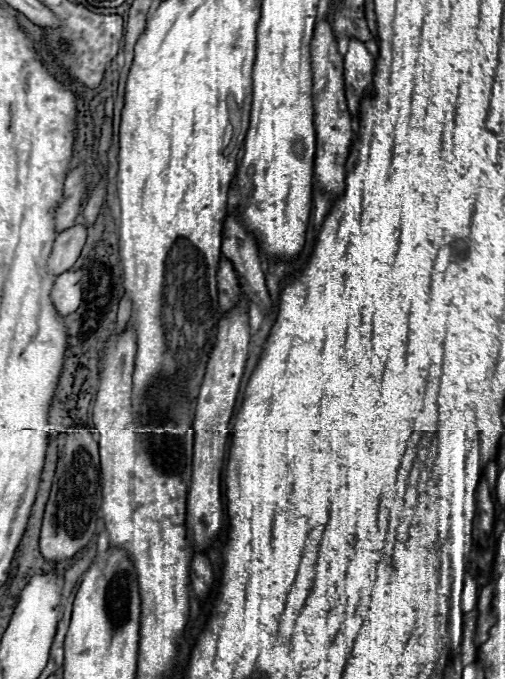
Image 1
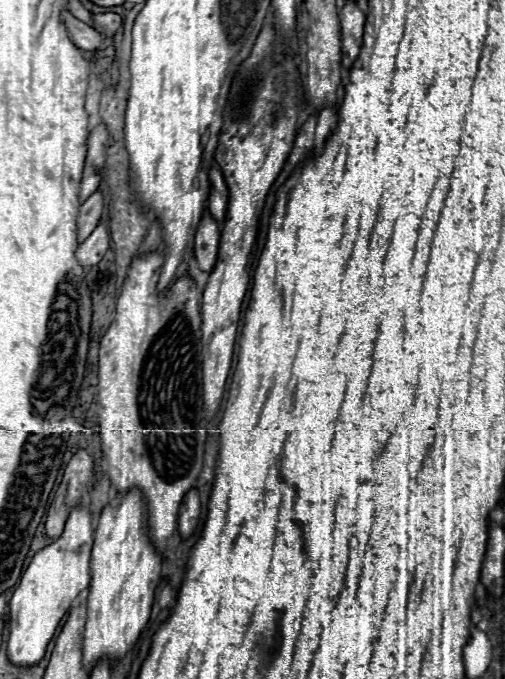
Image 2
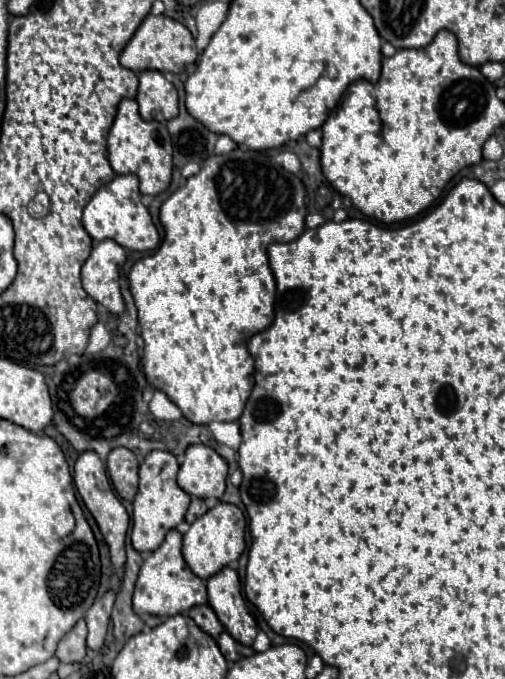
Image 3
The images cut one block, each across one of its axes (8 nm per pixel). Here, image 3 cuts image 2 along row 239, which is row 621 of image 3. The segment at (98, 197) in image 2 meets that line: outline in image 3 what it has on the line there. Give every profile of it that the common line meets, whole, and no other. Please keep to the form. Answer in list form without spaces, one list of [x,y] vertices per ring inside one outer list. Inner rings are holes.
[[[78,620],[76,626],[60,640],[56,656],[60,662],[80,662],[86,656],[86,620]]]

